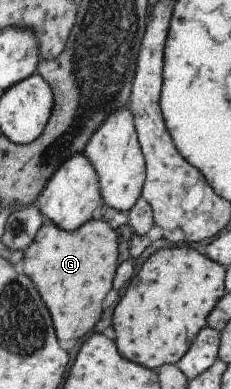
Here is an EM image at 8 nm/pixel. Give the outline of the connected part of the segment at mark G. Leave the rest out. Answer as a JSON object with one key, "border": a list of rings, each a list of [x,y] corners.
{"border":[[[91,218],[76,231],[62,231],[45,221],[22,251],[22,273],[32,279],[44,305],[48,305],[48,313],[60,341],[86,335],[100,319],[100,303],[110,291],[116,269],[114,265],[117,265],[117,234],[102,219]]]}

